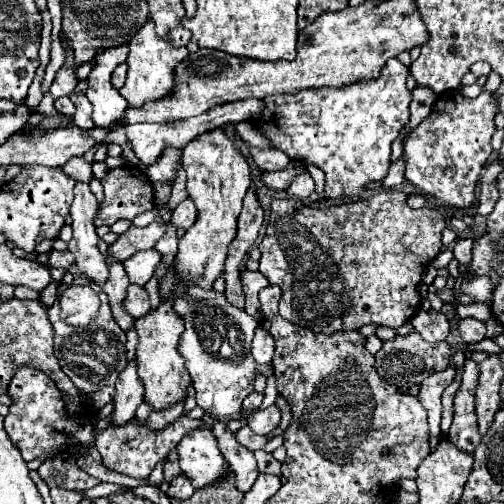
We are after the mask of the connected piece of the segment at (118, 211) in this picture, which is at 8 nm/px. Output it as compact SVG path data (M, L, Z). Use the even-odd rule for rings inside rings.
M125 164L111 168L101 180L105 198L95 216L95 226L111 226L115 220L129 218L153 210L153 186L151 180L135 166Z

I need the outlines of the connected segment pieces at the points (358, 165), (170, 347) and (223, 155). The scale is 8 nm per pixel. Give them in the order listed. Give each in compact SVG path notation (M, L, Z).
M391 58L387 60L385 64L385 70L381 70L381 76L379 78L373 78L373 80L361 80L363 84L351 84L351 86L345 86L345 88L309 88L305 92L295 92L293 96L289 94L277 94L277 96L267 96L265 98L265 110L261 114L261 121L257 121L255 128L261 130L271 142L273 142L273 148L277 150L283 150L291 160L299 160L299 162L311 162L315 164L317 168L321 168L325 172L325 196L327 198L335 198L335 200L357 200L357 198L365 198L365 192L369 192L369 184L371 182L381 182L385 176L387 176L387 170L389 170L389 156L391 156L391 144L393 140L399 136L401 128L409 122L409 102L411 102L411 92L409 88L405 86L405 78L409 74L409 68L405 64L401 64L397 58Z
M161 300L157 308L135 320L135 330L139 334L137 374L145 386L145 402L149 402L153 410L163 410L169 404L185 398L187 386L191 384L185 358L179 352L179 338L181 332L185 332L185 320L173 312L173 304L169 304L169 300Z
M223 128L213 132L203 132L195 136L183 148L183 168L187 172L187 192L197 208L195 224L179 238L179 250L175 256L175 276L185 284L199 288L211 288L221 276L227 258L227 248L237 232L237 218L245 192L251 184L251 172L247 158L235 146L235 142L225 136Z

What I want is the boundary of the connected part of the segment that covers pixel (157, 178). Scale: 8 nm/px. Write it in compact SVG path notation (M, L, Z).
M165 148L165 152L161 154L161 158L149 166L149 178L153 182L169 182L173 184L173 174L175 174L175 168L177 164L181 162L181 150L177 148Z

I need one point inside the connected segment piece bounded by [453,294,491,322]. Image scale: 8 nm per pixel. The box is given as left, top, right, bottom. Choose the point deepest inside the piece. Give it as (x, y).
(480, 311)

